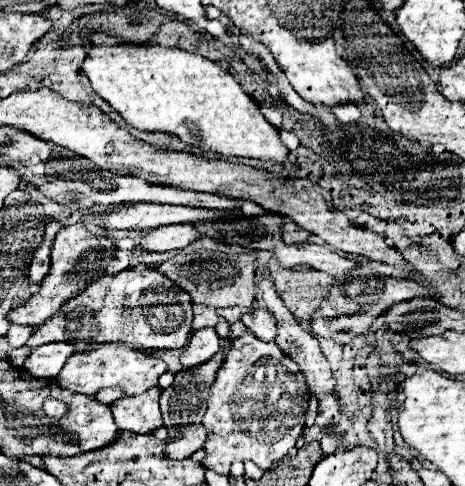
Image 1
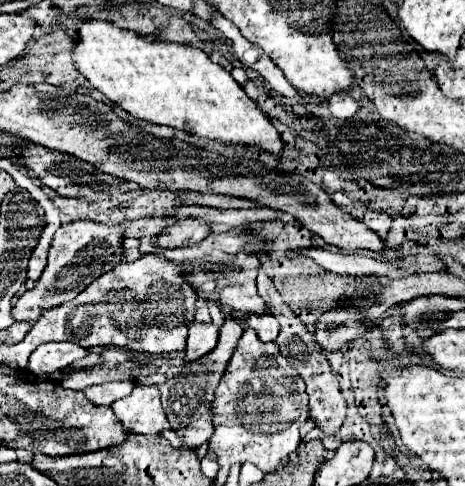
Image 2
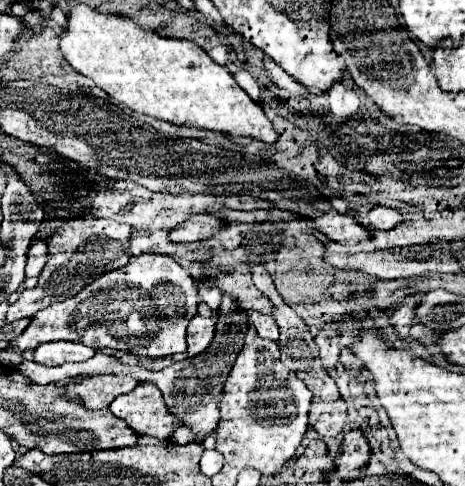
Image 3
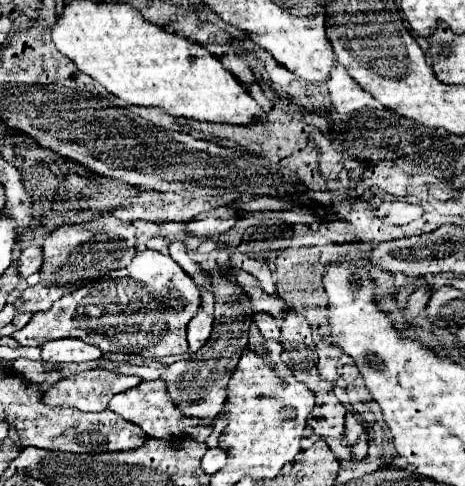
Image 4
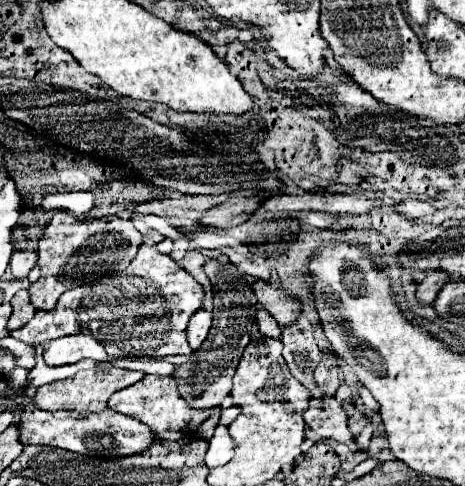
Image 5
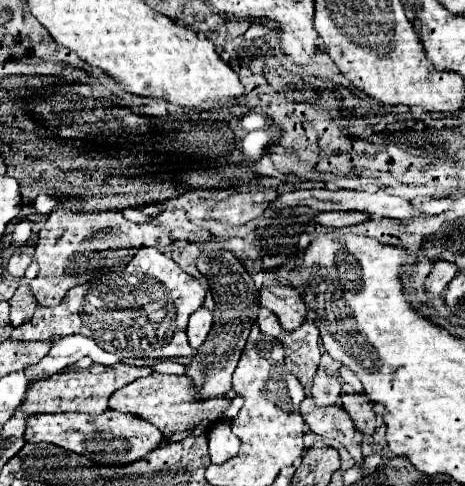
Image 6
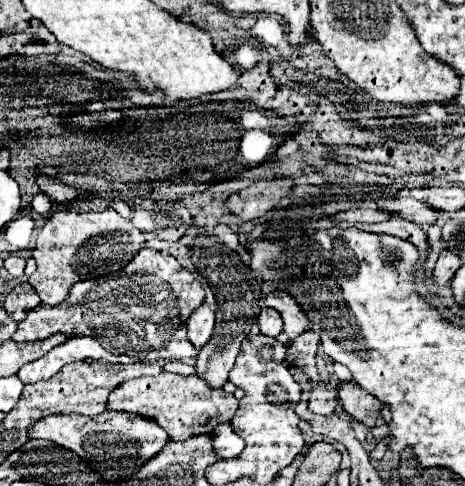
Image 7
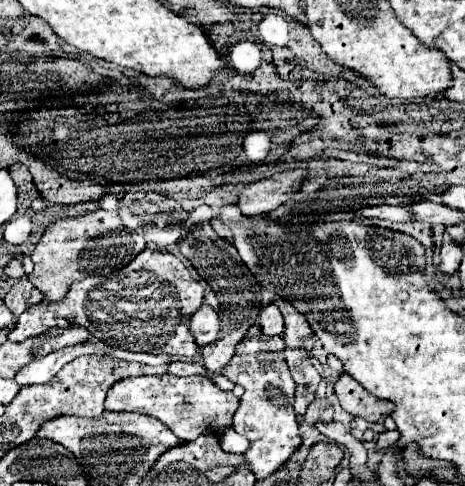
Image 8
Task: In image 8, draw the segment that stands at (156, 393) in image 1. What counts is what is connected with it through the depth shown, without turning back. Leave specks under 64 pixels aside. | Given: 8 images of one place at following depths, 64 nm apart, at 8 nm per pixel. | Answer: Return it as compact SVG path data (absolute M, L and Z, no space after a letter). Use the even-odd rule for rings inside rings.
M174 374L162 376L136 376L128 380L120 380L108 390L106 410L122 410L122 412L138 412L160 420L166 428L174 432L184 442L196 440L196 436L204 432L218 434L220 430L232 426L232 416L238 408L238 398L232 392L220 390L206 376L188 376L180 378Z

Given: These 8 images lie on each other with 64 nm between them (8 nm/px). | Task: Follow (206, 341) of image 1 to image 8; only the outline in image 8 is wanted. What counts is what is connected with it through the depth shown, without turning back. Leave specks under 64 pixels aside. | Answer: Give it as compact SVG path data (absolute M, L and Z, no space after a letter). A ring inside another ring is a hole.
M202 306L200 310L196 310L190 318L190 332L194 336L194 342L198 346L206 346L212 340L218 338L220 332L220 320L218 314L210 308L210 306Z

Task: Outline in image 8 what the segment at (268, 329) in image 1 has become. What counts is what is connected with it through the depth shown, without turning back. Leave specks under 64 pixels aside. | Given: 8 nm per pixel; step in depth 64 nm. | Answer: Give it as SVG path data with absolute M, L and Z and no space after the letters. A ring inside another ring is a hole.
M268 304L262 308L258 322L266 336L280 336L284 332L284 320L280 316L280 310L274 304Z

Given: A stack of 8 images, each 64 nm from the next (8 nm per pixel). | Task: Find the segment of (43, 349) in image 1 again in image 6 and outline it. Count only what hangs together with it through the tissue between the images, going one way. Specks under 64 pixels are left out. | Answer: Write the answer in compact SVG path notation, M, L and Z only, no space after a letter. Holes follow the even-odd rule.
M68 336L68 338L58 338L56 344L50 346L50 352L36 366L28 366L26 378L52 376L84 356L90 356L96 364L110 364L110 354L102 350L94 338Z

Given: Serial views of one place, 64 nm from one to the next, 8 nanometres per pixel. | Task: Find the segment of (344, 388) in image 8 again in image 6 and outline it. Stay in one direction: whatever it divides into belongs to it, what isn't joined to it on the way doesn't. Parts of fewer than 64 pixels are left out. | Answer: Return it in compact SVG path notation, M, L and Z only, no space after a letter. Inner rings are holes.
M346 394L342 396L342 406L350 414L354 428L364 436L372 436L376 430L376 414L372 412L372 402L366 394Z

